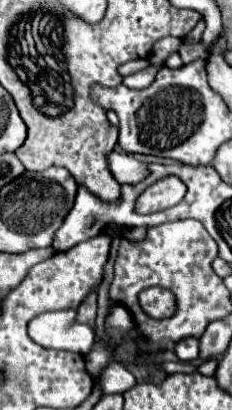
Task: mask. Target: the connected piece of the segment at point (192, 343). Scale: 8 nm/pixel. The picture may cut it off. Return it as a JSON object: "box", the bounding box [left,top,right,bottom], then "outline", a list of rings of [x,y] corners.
{"box":[174,336,200,362],"outline":[[[188,336],[188,338],[180,340],[180,342],[176,342],[174,352],[176,352],[176,356],[178,356],[180,360],[184,360],[184,362],[192,362],[192,360],[198,358],[198,344],[200,344],[198,338]]]}

